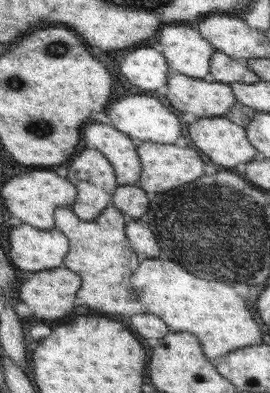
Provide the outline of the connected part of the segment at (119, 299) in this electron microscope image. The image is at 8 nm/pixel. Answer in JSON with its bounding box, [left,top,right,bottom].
[56,205,144,316]

